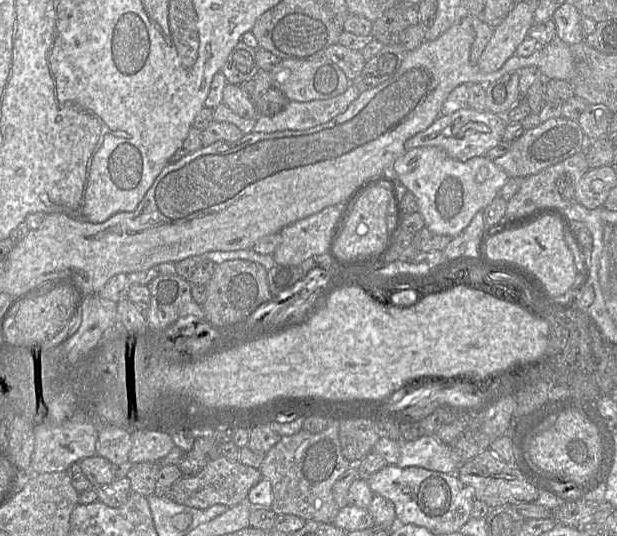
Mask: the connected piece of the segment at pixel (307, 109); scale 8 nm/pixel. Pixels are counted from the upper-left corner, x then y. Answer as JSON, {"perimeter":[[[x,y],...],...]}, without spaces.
{"perimeter":[[[351,83],[344,93],[329,99],[289,101],[284,109],[272,117],[259,115],[253,132],[304,130],[327,123],[346,111],[359,94],[360,92]]]}

